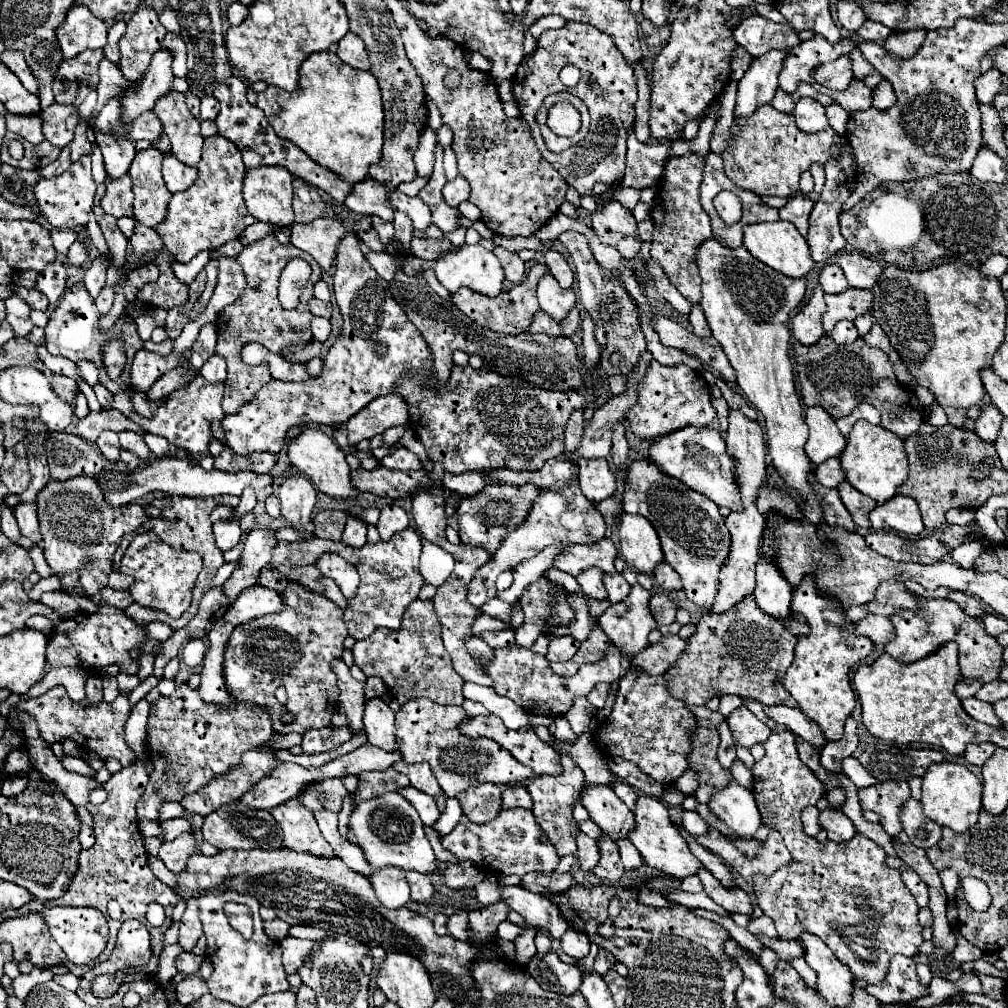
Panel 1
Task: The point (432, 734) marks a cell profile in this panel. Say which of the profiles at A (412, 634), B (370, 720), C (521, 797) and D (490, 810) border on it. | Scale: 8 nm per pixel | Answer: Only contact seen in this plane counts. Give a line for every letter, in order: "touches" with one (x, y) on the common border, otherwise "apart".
A: touches (431, 700)
B: touches (395, 731)
C: touches (514, 785)
D: touches (479, 784)

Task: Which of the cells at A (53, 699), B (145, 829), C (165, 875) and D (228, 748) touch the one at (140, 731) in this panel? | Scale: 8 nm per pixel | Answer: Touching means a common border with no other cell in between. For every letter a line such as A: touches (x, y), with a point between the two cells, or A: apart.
A: touches (127, 742)
B: touches (139, 830)
C: touches (156, 876)
D: touches (147, 732)

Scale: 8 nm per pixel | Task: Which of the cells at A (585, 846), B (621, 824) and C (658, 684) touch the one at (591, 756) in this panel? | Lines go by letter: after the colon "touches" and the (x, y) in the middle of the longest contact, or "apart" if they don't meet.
A: apart
B: touches (600, 784)
C: touches (598, 747)

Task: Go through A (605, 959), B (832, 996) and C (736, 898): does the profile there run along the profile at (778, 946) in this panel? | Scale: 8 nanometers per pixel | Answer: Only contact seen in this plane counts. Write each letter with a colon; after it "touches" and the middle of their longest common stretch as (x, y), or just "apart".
A: apart
B: touches (803, 947)
C: apart

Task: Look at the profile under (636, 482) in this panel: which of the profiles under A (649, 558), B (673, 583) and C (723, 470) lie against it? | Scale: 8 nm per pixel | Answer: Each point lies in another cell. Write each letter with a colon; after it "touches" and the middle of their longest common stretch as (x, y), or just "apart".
A: touches (652, 526)
B: touches (675, 571)
C: touches (683, 482)

